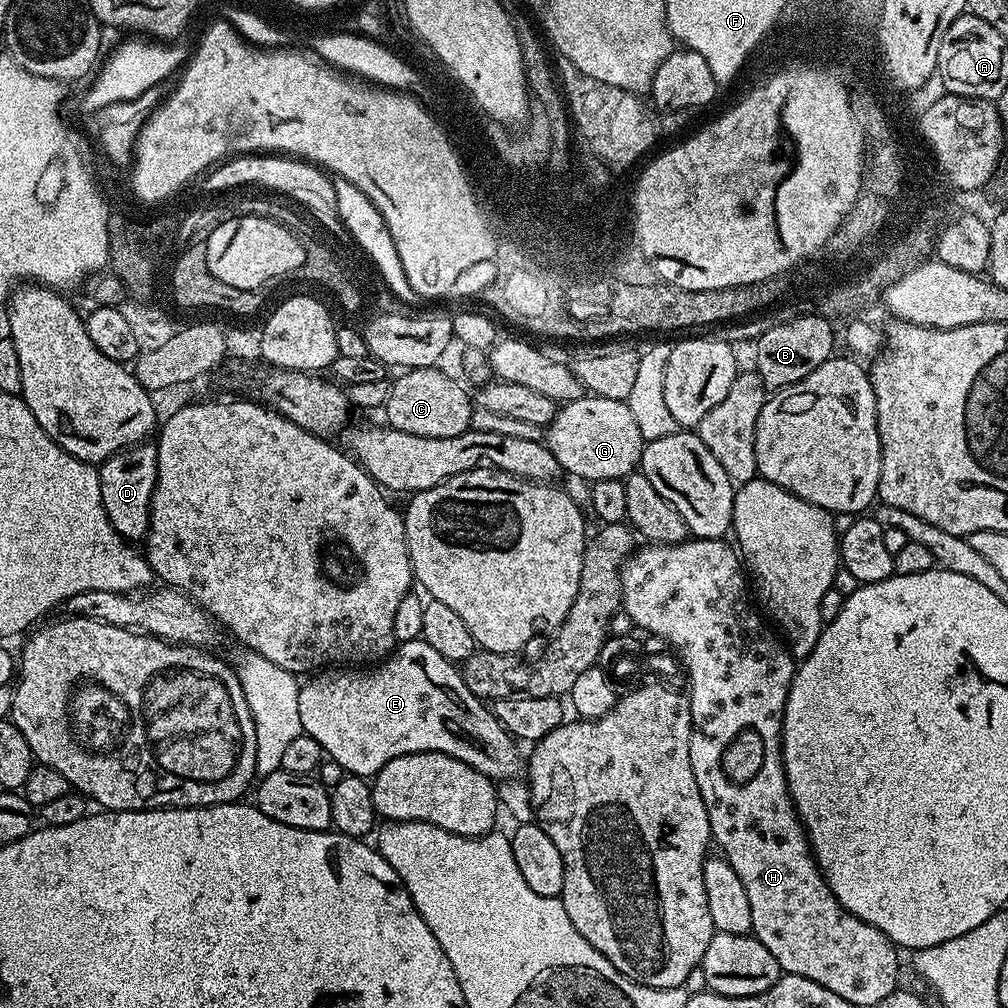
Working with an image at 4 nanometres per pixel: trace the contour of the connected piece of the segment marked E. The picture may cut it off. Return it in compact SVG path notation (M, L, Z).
M423 638L403 641L395 649L394 654L389 655L387 659L375 666L344 666L339 670L317 671L315 675L305 679L300 685L298 718L303 735L314 738L314 742L318 742L324 749L325 757L329 761L332 759L338 767L344 768L340 770L354 776L375 777L376 773L382 770L382 766L386 766L386 762L390 762L402 754L414 754L415 752L441 752L450 758L458 758L462 762L466 762L466 766L474 766L474 770L486 774L493 782L517 779L522 772L522 752L520 756L519 750L516 749L518 747L517 741L501 726L496 715L492 713L491 707L468 689L461 669L453 661L442 658L442 654L438 654L438 650L434 650L434 646L427 644Z

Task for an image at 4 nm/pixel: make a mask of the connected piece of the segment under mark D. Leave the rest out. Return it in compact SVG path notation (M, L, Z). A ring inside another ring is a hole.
M141 442L125 448L122 452L116 452L99 465L98 471L102 486L102 506L106 510L106 518L110 522L110 526L114 526L114 530L118 530L118 534L123 540L129 542L143 541L148 534L150 502L158 478L158 450L155 443Z

